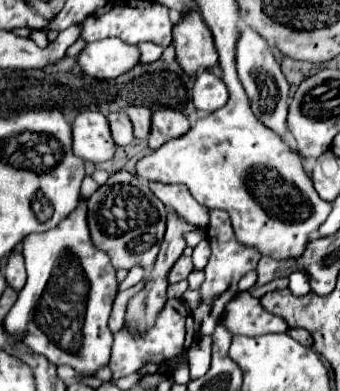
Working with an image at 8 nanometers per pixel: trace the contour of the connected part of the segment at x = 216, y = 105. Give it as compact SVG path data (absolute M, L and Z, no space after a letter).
M205 71L197 77L193 85L193 103L197 109L213 113L215 109L221 109L227 103L227 99L227 87L217 75Z

